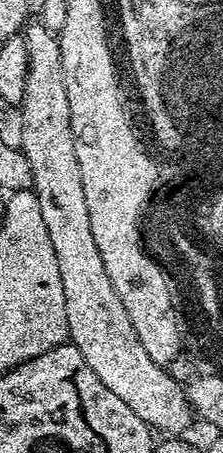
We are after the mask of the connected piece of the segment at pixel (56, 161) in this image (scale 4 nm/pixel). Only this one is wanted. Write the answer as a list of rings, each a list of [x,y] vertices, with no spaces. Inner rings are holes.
[[[31,23],[26,26],[25,32],[22,34],[29,51],[29,71],[25,81],[25,91],[23,92],[23,100],[21,102],[21,110],[19,121],[23,126],[19,129],[18,148],[23,150],[25,159],[29,163],[29,171],[31,172],[31,189],[34,192],[37,203],[41,207],[41,219],[45,219],[45,231],[49,231],[49,243],[53,243],[53,251],[57,255],[57,271],[61,271],[61,287],[65,291],[65,319],[67,320],[67,335],[70,344],[77,347],[77,351],[81,351],[81,355],[85,358],[85,363],[89,363],[89,367],[93,367],[93,372],[97,374],[97,379],[101,379],[101,383],[105,383],[105,387],[109,387],[109,391],[113,391],[113,395],[117,395],[117,399],[123,400],[137,415],[141,415],[141,419],[145,424],[151,426],[152,430],[163,432],[163,435],[183,435],[187,428],[191,425],[191,417],[193,421],[193,410],[191,404],[187,402],[187,395],[184,386],[173,378],[164,376],[161,365],[153,363],[153,359],[149,359],[149,355],[145,352],[145,347],[141,347],[141,339],[137,339],[137,331],[133,331],[133,323],[129,319],[129,315],[125,315],[125,307],[121,303],[121,299],[117,299],[117,291],[113,291],[113,283],[109,283],[109,275],[105,271],[105,263],[101,263],[101,251],[97,251],[97,243],[93,239],[93,227],[89,227],[89,206],[85,204],[85,187],[81,179],[81,163],[77,163],[77,147],[75,146],[75,136],[73,135],[73,127],[71,126],[71,116],[69,115],[69,91],[65,91],[65,71],[61,71],[61,47],[56,34],[51,33],[43,25]]]

